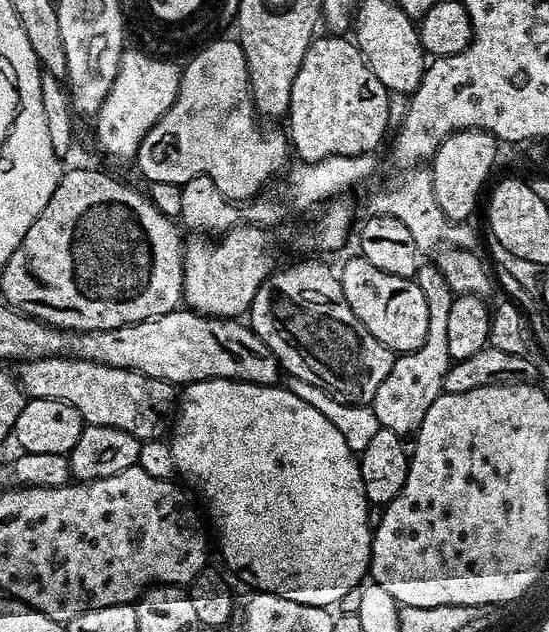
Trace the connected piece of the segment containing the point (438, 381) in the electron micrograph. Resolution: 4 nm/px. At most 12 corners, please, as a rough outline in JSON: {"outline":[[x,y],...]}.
{"outline":[[435,265],[414,278],[426,341],[393,358],[370,404],[380,426],[415,436],[444,391],[454,292]]}

